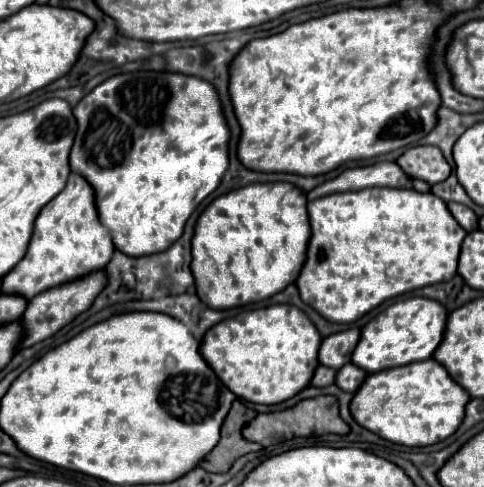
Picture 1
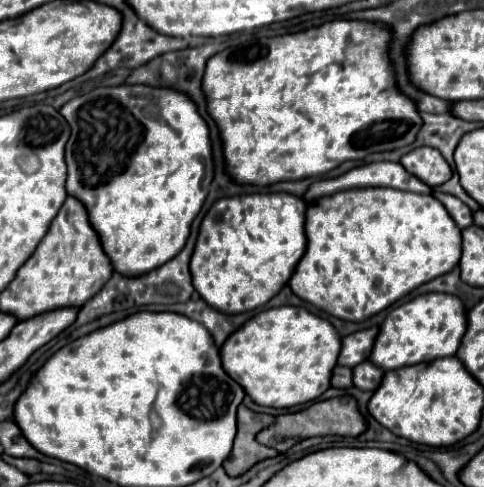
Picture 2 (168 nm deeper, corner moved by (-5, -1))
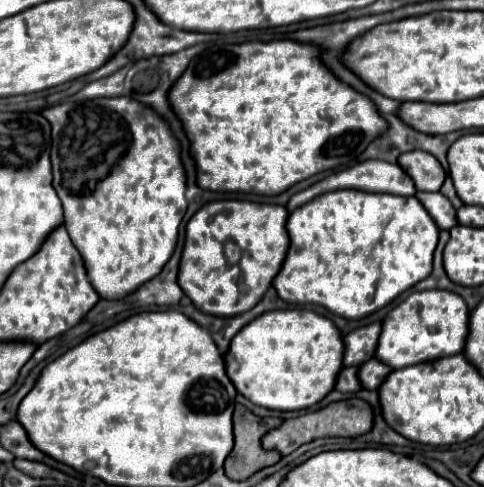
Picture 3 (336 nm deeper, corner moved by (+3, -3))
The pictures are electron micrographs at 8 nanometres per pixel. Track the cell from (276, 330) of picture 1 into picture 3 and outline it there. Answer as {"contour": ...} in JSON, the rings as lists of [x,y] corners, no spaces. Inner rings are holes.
{"contour":[[[308,309],[266,311],[242,327],[230,343],[226,373],[234,387],[252,403],[278,411],[308,409],[322,401],[342,371],[344,339],[338,327]]]}

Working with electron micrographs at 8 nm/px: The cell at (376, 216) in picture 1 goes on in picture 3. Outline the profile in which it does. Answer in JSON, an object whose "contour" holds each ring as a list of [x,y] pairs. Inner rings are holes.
{"contour":[[[356,189],[318,195],[290,213],[286,229],[290,247],[280,273],[272,283],[278,297],[286,303],[316,303],[344,319],[362,319],[426,279],[432,273],[432,255],[438,243],[438,227],[416,197],[364,193]]]}

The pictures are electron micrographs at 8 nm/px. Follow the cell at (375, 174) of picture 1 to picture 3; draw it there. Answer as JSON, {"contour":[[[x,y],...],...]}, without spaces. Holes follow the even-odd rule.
{"contour":[[[370,159],[364,163],[356,163],[354,167],[348,167],[340,173],[334,173],[316,185],[314,193],[310,195],[316,197],[316,191],[328,193],[336,189],[360,189],[368,193],[390,193],[390,195],[414,195],[416,187],[412,179],[398,167],[388,161],[380,159]]]}

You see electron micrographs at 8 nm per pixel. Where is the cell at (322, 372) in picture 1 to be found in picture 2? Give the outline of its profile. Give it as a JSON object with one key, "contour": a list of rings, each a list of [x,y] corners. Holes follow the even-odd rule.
{"contour":[[[336,367],[332,371],[332,381],[330,381],[332,387],[338,387],[338,389],[346,389],[346,387],[352,387],[352,369],[348,367]]]}

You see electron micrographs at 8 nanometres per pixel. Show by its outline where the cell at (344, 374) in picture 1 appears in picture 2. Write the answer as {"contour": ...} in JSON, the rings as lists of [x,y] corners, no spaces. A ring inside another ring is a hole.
{"contour":[[[370,361],[356,365],[356,369],[352,369],[352,371],[354,371],[354,387],[358,387],[362,391],[374,391],[380,385],[382,375],[384,375],[384,371],[380,367],[372,365]]]}

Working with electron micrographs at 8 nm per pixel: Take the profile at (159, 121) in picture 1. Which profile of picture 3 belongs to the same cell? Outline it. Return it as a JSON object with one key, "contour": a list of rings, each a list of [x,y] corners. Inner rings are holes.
{"contour":[[[112,97],[112,99],[88,99],[88,101],[66,101],[54,107],[48,107],[42,111],[42,115],[50,121],[52,125],[52,167],[54,167],[54,189],[62,201],[64,207],[64,227],[72,239],[72,243],[78,247],[82,259],[84,259],[84,267],[88,271],[88,277],[92,279],[92,287],[96,287],[100,299],[122,299],[124,295],[130,295],[132,291],[136,291],[136,287],[140,287],[142,283],[146,283],[148,279],[152,279],[170,259],[174,245],[176,245],[176,237],[178,237],[178,225],[186,213],[186,175],[184,175],[184,167],[180,163],[180,147],[178,141],[172,137],[170,127],[148,107],[144,107],[142,103],[128,99],[128,97]]]}

